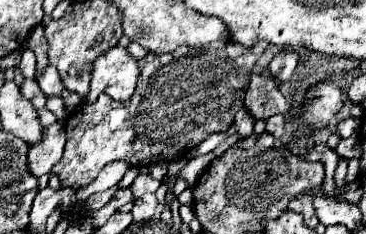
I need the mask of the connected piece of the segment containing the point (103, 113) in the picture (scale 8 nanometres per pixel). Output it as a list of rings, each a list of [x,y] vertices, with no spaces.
[[[261,41],[261,45],[255,47],[243,47],[237,43],[213,43],[209,49],[181,45],[173,53],[165,55],[149,53],[145,59],[139,61],[139,69],[143,71],[143,75],[139,75],[137,89],[129,101],[119,103],[107,95],[101,95],[95,103],[83,103],[77,111],[73,111],[73,115],[67,117],[65,151],[61,161],[53,167],[53,173],[61,179],[61,187],[71,187],[75,191],[87,187],[97,177],[97,173],[115,159],[127,159],[127,163],[133,167],[149,167],[153,163],[183,159],[189,149],[199,145],[209,135],[227,131],[233,125],[237,109],[243,107],[251,69],[265,49],[267,45]]]

